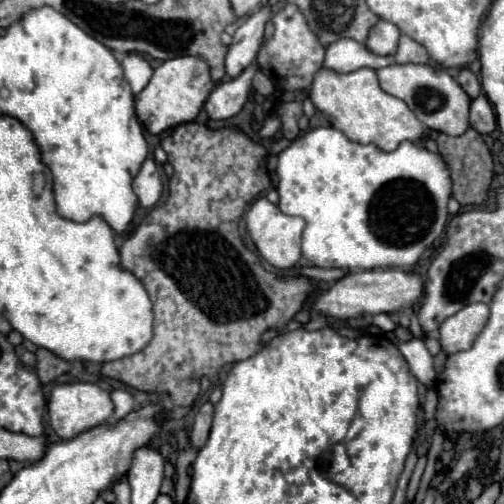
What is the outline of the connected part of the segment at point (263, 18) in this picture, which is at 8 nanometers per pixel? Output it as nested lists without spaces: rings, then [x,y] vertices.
[[[263,5],[259,11],[249,15],[243,25],[235,31],[233,43],[229,45],[229,53],[225,59],[225,69],[229,77],[237,77],[245,67],[255,61],[259,51],[259,43],[263,41],[265,23],[271,17],[271,5]]]

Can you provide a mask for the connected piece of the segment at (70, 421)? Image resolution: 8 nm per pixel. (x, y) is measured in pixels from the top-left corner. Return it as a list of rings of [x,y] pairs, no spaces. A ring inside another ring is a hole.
[[[89,382],[57,383],[49,395],[47,411],[49,421],[55,433],[63,439],[73,439],[75,435],[89,431],[93,427],[105,425],[113,417],[113,401],[109,391],[103,391],[99,385]]]

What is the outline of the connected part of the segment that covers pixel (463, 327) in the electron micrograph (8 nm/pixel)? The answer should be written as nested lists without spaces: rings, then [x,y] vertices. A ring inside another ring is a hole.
[[[471,303],[459,313],[445,319],[439,329],[443,351],[457,353],[469,349],[485,327],[485,319],[489,319],[489,305],[485,303]]]

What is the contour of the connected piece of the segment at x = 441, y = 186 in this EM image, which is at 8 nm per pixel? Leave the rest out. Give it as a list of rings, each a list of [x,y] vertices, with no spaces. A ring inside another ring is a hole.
[[[317,127],[309,129],[301,137],[297,137],[287,149],[279,153],[279,163],[277,163],[276,175],[279,177],[279,209],[287,215],[297,215],[305,219],[305,229],[303,229],[303,257],[307,257],[313,265],[317,267],[341,267],[341,269],[351,269],[351,271],[363,271],[363,269],[385,269],[385,267],[413,267],[421,253],[433,245],[435,239],[439,239],[445,231],[447,225],[447,201],[451,197],[451,173],[447,163],[439,153],[431,153],[425,149],[421,143],[413,141],[403,141],[395,151],[387,153],[381,151],[377,145],[361,145],[349,141],[339,129],[335,127]]]

